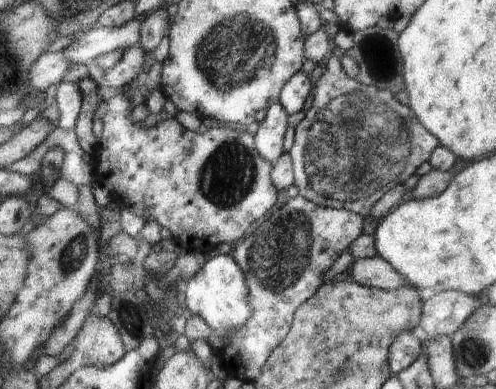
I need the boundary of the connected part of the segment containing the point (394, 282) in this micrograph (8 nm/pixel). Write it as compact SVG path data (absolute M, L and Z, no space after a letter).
M380 257L353 260L349 274L357 284L386 291L406 284L401 275Z

